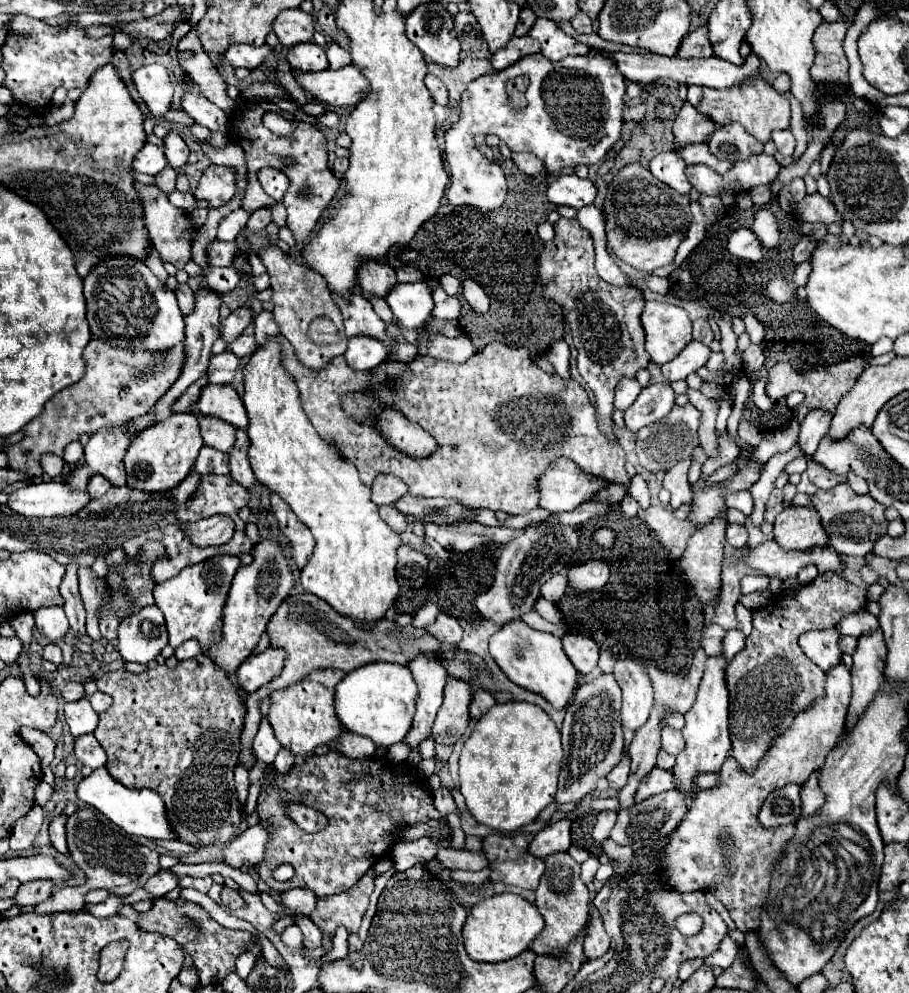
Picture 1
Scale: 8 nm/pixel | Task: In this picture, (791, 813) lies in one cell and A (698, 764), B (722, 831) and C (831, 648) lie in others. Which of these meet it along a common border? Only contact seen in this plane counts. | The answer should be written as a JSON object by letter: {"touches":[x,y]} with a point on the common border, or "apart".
{"A":"apart","B":{"touches":[763,803]},"C":"apart"}

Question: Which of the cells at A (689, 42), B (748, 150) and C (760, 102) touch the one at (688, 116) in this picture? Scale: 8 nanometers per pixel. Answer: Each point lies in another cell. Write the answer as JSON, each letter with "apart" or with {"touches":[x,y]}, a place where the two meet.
{"A":"apart","B":{"touches":[712,133]},"C":{"touches":[707,116]}}

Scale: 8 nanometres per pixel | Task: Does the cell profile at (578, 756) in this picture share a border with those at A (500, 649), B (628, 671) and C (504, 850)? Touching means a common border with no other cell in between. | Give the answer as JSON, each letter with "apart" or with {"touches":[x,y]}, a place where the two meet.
{"A":{"touches":[572,696]},"B":{"touches":[620,699]},"C":"apart"}

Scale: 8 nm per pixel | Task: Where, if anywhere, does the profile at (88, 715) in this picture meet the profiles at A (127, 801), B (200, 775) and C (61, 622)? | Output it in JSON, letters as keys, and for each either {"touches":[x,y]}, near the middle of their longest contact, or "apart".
{"A":"apart","B":{"touches":[97,723]},"C":"apart"}

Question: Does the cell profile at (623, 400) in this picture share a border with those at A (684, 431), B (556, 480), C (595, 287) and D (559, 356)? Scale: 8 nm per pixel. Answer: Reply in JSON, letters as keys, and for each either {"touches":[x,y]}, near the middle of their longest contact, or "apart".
{"A":"apart","B":"apart","C":{"touches":[616,386]},"D":"apart"}

